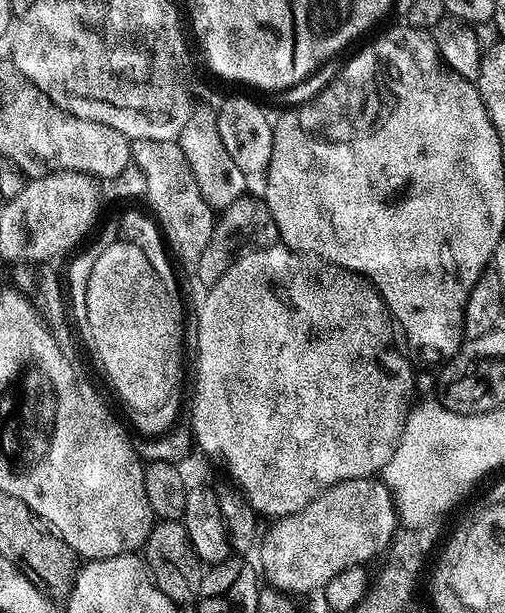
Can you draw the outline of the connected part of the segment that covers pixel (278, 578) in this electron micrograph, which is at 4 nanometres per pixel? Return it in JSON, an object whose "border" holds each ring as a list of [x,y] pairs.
{"border":[[[375,477],[349,479],[325,489],[321,496],[314,497],[301,511],[280,517],[272,525],[275,526],[268,533],[266,530],[257,549],[262,576],[266,580],[268,577],[271,580],[268,582],[284,593],[306,595],[314,589],[322,589],[329,579],[333,579],[333,575],[345,571],[345,567],[366,566],[367,561],[373,560],[375,556],[378,558],[387,549],[397,532],[395,498],[387,485]]]}

